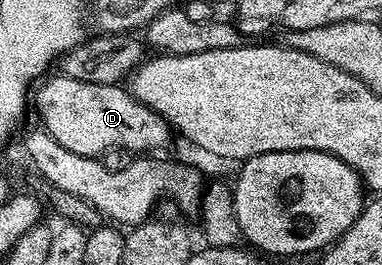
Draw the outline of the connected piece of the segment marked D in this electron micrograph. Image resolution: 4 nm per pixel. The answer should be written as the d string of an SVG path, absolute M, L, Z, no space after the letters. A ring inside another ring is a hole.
M55 73L44 78L38 87L33 95L33 107L39 110L42 130L48 131L53 141L69 149L69 153L92 157L102 157L107 151L116 149L132 153L155 153L173 136L171 124L166 123L156 111L137 101L126 86L86 83Z

